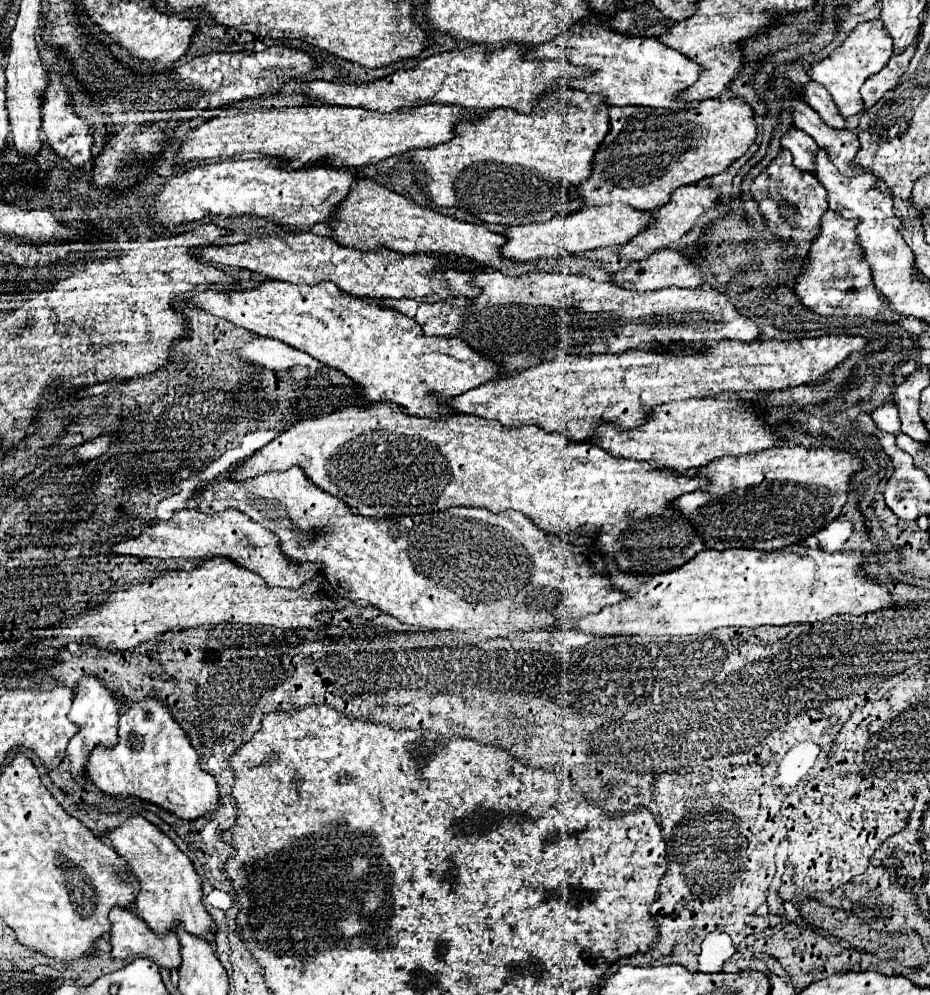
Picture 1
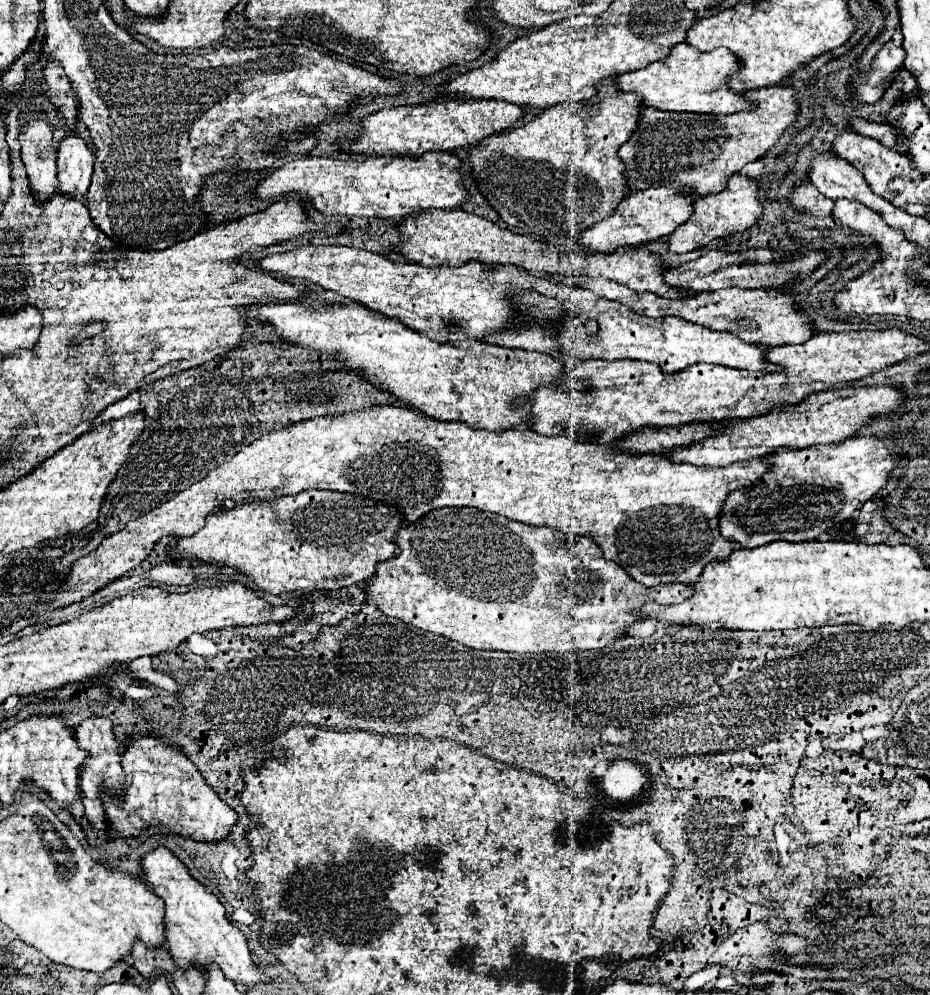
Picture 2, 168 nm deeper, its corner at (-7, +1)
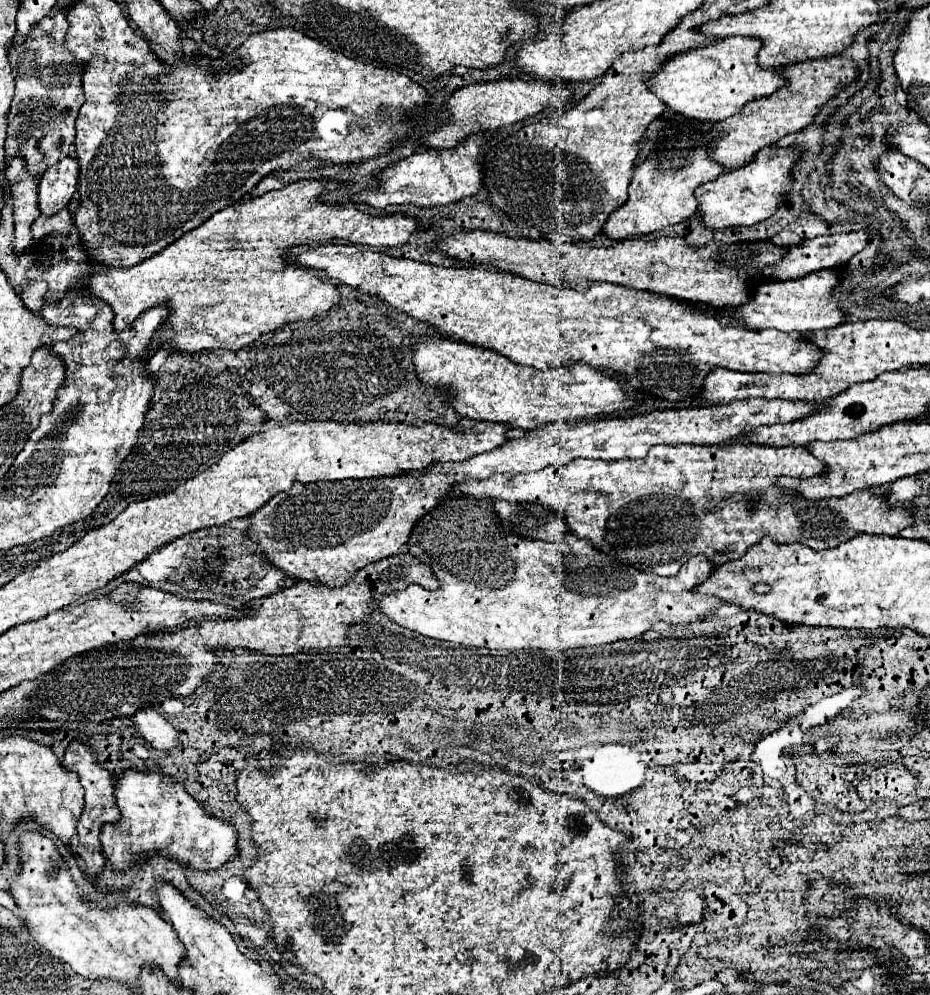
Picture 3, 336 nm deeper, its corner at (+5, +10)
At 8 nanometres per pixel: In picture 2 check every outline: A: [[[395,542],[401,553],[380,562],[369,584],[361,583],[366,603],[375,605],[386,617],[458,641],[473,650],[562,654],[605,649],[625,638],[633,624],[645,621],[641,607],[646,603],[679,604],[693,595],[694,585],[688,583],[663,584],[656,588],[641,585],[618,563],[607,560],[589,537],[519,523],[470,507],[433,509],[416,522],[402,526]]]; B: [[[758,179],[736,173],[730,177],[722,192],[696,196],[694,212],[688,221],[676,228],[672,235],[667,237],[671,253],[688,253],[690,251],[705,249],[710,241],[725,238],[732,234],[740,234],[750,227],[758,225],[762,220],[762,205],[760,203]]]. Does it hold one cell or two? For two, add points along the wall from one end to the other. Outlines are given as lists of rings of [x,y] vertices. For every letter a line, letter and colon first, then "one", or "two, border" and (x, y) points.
A: one
B: one

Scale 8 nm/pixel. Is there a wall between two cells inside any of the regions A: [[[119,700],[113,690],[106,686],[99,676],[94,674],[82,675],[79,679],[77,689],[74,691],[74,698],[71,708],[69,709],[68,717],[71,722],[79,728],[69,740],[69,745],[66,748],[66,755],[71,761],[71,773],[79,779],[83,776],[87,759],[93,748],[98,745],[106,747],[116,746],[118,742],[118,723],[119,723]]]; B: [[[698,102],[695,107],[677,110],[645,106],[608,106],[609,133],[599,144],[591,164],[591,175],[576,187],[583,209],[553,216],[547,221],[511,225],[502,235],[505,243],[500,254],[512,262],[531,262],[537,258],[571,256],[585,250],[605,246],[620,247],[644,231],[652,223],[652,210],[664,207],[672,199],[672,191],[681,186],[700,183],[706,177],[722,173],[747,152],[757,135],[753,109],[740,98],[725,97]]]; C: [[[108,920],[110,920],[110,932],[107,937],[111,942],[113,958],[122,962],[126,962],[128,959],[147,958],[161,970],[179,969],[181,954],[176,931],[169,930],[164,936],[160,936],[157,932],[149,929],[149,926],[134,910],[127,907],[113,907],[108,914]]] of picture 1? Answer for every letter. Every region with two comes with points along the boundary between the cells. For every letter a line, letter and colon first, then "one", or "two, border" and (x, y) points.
A: one
B: two, border (584, 206), (620, 202), (631, 205), (641, 211), (648, 210), (650, 212)
C: one

